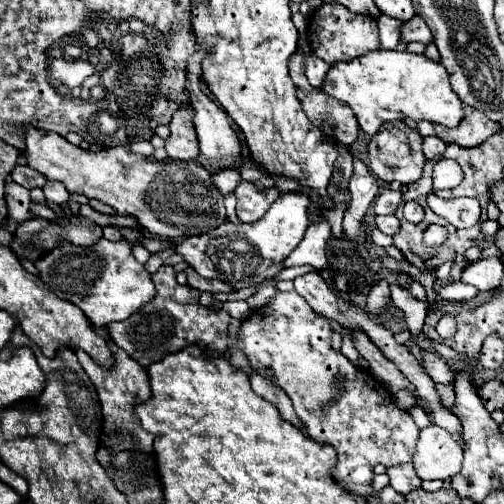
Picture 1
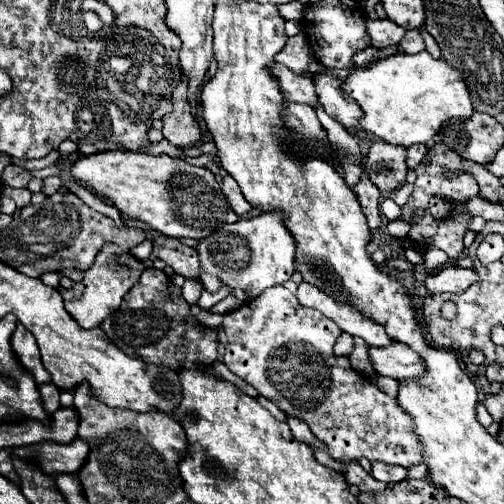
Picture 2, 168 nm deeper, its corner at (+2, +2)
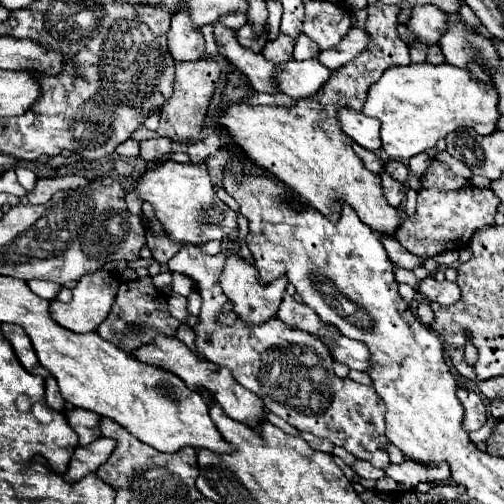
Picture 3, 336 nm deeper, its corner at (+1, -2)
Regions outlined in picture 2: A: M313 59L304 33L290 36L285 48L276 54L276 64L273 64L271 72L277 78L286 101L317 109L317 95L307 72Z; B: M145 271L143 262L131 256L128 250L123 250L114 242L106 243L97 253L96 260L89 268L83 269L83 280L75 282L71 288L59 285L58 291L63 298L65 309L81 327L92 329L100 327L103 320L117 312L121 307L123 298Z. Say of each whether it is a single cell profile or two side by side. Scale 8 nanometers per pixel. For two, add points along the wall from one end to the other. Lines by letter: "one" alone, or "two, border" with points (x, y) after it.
A: two, border (276, 63), (282, 63), (297, 75), (308, 75)
B: one

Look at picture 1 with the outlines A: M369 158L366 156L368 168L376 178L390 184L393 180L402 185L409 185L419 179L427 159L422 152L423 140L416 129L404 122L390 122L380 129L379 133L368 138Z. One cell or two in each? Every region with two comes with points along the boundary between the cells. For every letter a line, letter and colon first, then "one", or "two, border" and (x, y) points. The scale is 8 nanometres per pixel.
A: one

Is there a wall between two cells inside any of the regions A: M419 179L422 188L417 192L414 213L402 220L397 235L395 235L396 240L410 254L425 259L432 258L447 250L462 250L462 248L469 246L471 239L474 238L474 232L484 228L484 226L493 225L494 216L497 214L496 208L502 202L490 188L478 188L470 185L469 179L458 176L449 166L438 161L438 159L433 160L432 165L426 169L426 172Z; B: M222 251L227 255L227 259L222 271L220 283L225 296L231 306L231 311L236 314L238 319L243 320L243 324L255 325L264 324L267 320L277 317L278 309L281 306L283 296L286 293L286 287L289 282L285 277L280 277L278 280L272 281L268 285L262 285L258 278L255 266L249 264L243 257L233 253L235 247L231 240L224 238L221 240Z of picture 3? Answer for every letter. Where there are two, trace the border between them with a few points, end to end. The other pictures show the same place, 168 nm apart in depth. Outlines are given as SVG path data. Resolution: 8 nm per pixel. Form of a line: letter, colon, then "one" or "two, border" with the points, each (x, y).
A: two, border (469, 185), (458, 189), (422, 187)
B: one

